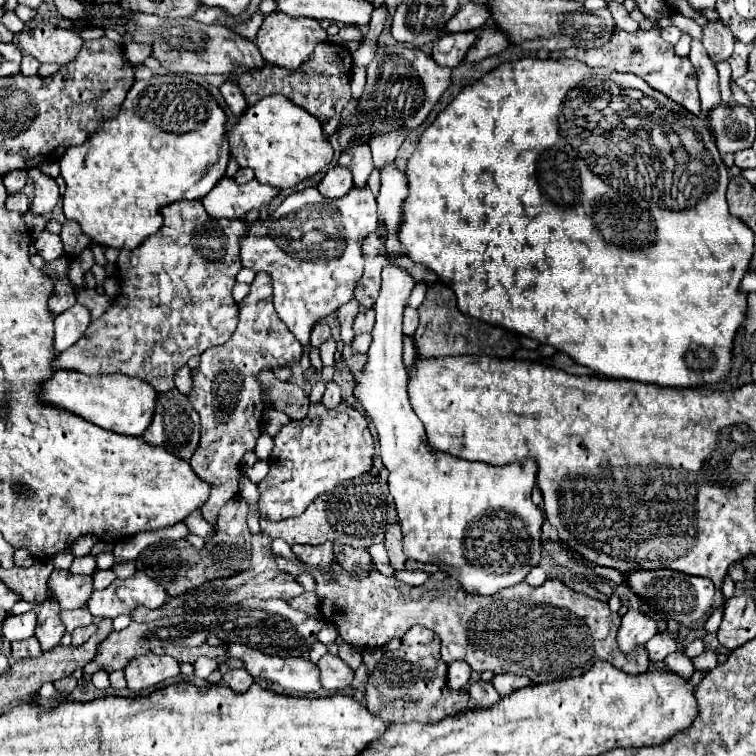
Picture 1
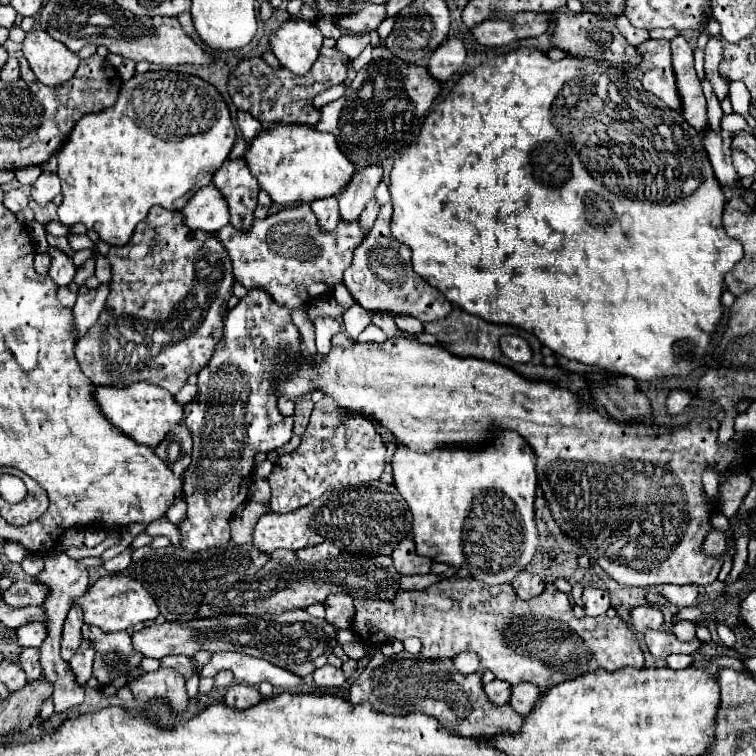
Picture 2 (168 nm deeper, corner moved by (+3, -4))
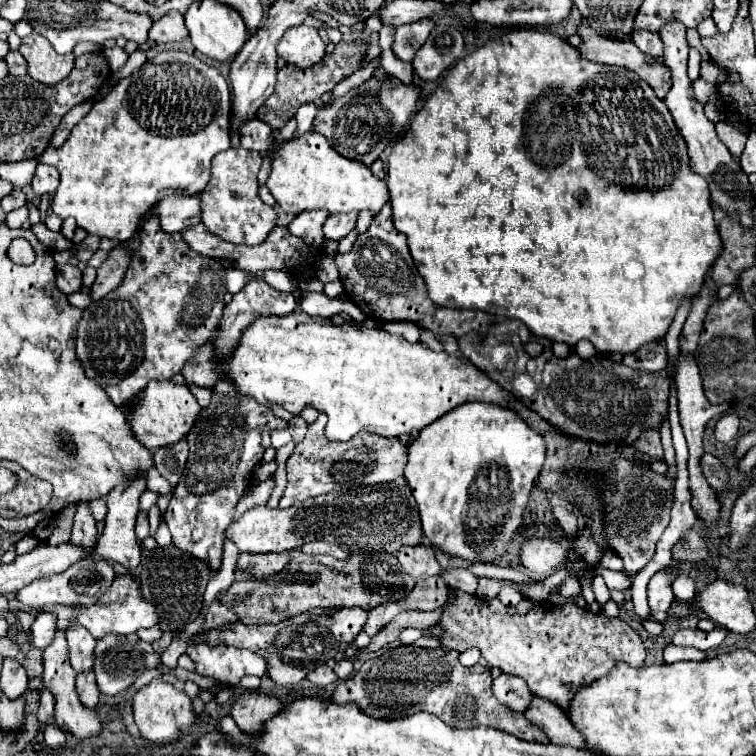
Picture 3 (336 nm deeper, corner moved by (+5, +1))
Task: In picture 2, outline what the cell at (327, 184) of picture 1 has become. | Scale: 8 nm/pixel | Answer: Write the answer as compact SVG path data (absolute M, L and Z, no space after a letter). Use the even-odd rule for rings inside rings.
M329 197L329 199L321 199L321 201L313 201L311 203L313 213L317 217L317 225L319 229L325 229L327 233L331 233L337 223L339 223L339 209L337 209L337 197Z

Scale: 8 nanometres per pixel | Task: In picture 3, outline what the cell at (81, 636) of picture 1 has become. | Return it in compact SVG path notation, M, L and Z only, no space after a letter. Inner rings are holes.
M89 670L89 672L79 672L77 674L77 692L79 692L79 698L85 706L93 708L97 706L99 702L99 688L95 684L95 674Z

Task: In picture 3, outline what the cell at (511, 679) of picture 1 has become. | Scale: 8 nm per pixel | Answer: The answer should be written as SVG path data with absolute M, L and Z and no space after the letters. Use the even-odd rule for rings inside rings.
M531 696L523 716L539 726L553 744L567 744L573 748L583 748L585 740L583 736L571 726L571 722L567 720L567 716L561 712L561 708L551 702L551 700L543 700L539 696Z

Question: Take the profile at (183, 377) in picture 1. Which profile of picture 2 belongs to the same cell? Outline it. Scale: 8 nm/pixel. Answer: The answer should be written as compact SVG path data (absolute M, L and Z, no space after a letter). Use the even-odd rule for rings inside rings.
M191 383L183 385L183 389L175 395L175 399L177 399L179 403L183 403L183 405L195 401L195 399L197 399L197 385L191 385Z

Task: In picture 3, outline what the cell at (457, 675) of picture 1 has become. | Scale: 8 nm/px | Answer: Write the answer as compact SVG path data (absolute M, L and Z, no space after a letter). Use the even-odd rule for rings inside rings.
M469 648L469 650L465 650L465 652L459 654L459 662L463 666L473 666L473 664L481 662L481 652L477 648Z

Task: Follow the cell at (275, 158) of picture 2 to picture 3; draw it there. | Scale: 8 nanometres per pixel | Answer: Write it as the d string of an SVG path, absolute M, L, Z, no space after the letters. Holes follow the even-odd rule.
M307 132L299 138L273 144L267 156L271 158L271 170L265 186L277 204L289 214L317 208L323 208L331 214L365 208L379 212L381 206L389 200L385 182L375 178L369 166L337 154L327 138L319 132Z

